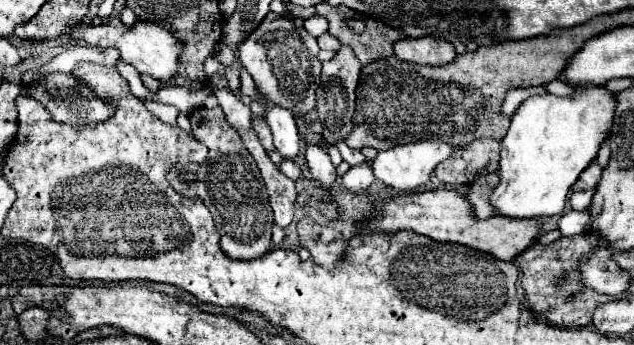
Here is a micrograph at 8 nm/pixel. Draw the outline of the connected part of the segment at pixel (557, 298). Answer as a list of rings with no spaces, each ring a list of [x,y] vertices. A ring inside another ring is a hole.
[[[596,234],[558,238],[550,246],[534,244],[516,258],[516,264],[520,266],[520,272],[522,272],[524,298],[528,302],[532,316],[542,318],[544,322],[550,322],[552,326],[558,326],[558,328],[584,328],[592,324],[592,314],[598,304],[614,300],[610,296],[598,294],[580,284],[578,260],[582,260],[582,256],[586,256],[596,246],[596,240],[598,240]],[[562,274],[570,274],[570,288],[556,288],[556,280]]]

